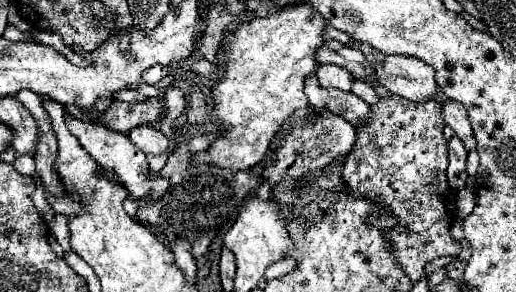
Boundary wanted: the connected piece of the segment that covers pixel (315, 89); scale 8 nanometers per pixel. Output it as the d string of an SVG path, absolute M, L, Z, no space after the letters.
M311 75L305 79L305 95L313 109L327 109L343 119L347 119L353 127L361 127L367 117L371 115L371 109L365 101L355 97L353 93L343 93L337 89L321 89L317 85L317 77Z

